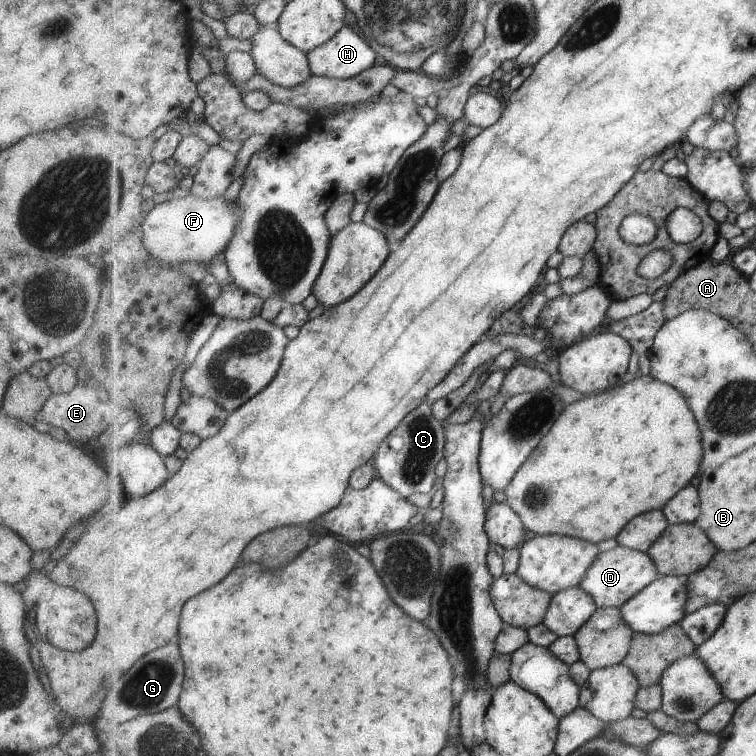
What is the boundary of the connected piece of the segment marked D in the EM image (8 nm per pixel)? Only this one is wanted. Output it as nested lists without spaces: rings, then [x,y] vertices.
[[[617,545],[612,550],[601,552],[597,556],[585,579],[580,583],[580,588],[596,601],[598,609],[610,607],[621,609],[630,599],[633,599],[633,596],[660,577],[656,562],[648,553]]]

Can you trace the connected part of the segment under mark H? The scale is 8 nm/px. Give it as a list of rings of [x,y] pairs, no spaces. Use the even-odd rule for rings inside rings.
[[[345,27],[331,40],[307,53],[312,75],[349,79],[377,62],[377,51],[355,27]]]

